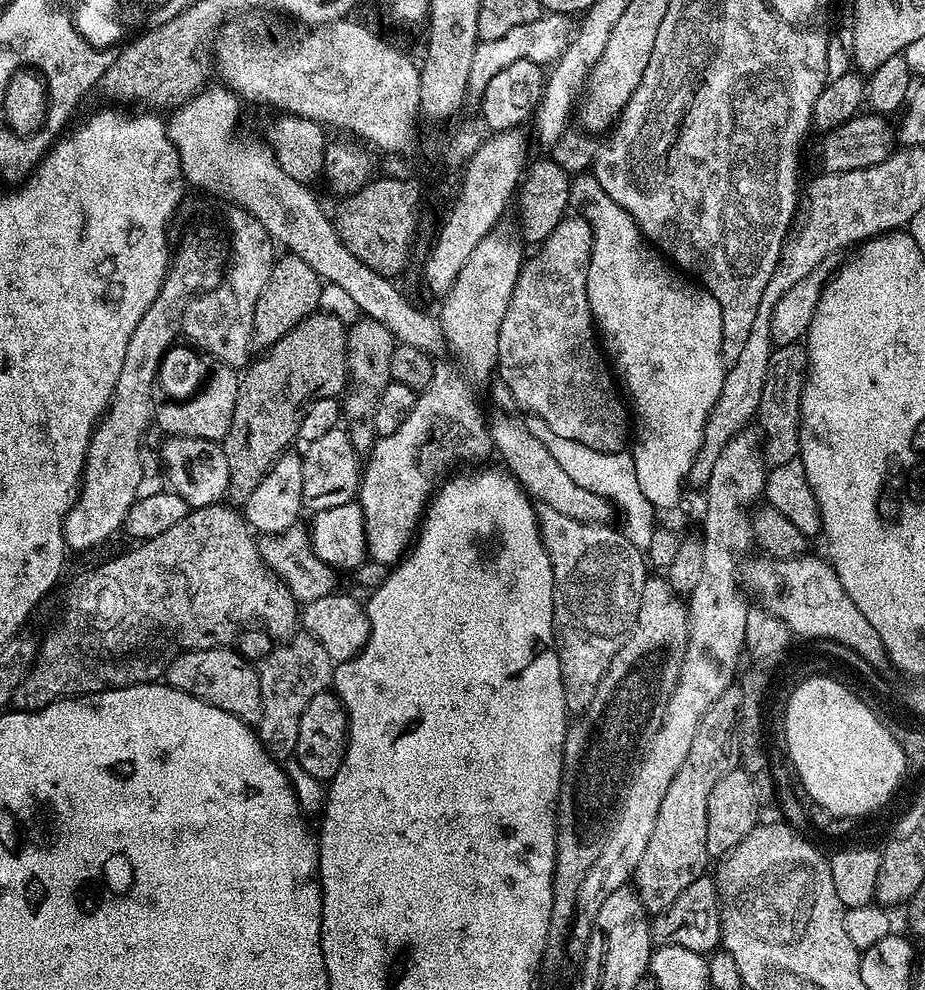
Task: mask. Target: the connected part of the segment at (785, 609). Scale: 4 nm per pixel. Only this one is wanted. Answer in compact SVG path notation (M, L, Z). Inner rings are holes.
M801 554L788 560L778 560L761 555L760 560L747 561L742 572L742 584L749 593L756 592L761 605L773 612L793 637L805 636L811 642L844 644L850 650L862 654L874 670L888 664L882 640L878 638L870 622L862 618L862 610L850 602L850 594L842 590L838 574L827 559Z

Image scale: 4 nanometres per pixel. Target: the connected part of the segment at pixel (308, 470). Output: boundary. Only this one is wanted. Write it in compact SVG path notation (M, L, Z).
M337 426L334 430L326 430L322 438L314 438L314 442L306 445L302 452L302 502L309 513L322 510L334 510L334 506L353 503L360 491L362 475L362 456L354 450L354 442L350 442L347 431Z

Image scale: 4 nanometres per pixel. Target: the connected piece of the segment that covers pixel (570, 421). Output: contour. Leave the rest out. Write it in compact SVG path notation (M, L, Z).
M572 214L561 220L560 225L539 245L537 252L540 253L521 267L508 309L502 318L502 328L498 330L498 377L505 384L501 385L514 404L516 400L518 407L532 412L528 414L535 419L546 422L546 426L550 426L550 430L554 430L558 438L582 442L582 446L590 446L590 450L623 452L630 440L630 412L594 335L592 311L586 294L586 274L591 249L592 227L583 216Z

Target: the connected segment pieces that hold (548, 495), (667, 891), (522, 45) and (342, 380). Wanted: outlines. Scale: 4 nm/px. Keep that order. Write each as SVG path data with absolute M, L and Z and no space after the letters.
M512 416L491 417L488 432L492 435L493 449L504 461L503 467L511 472L520 481L524 490L533 501L539 502L543 507L550 510L558 510L558 514L566 514L566 518L574 518L583 524L598 524L607 521L608 515L614 512L613 505L603 500L598 494L578 486L558 461L554 459L550 450L528 429L527 423L515 420Z
M728 687L706 710L702 722L698 722L698 734L690 745L690 754L674 774L674 782L666 789L666 798L662 798L662 807L658 809L658 818L654 822L654 831L650 842L642 853L642 862L638 862L634 887L642 906L649 914L664 912L690 886L690 882L709 871L710 857L706 850L706 818L710 790L714 782L737 767L740 758L737 740L737 719L740 710L740 696L735 687Z
M541 14L537 20L530 22L526 26L514 26L514 30L509 30L507 34L502 34L502 38L493 40L480 40L474 50L474 58L470 62L470 76L468 78L468 96L479 98L484 93L486 82L498 74L498 70L506 70L510 62L519 60L529 60L541 66L551 66L556 59L564 52L570 43L570 32L568 34L568 24L563 15Z
M317 311L298 322L288 334L282 334L282 338L263 349L259 353L260 357L257 360L255 357L243 369L238 386L238 402L234 402L234 418L226 437L227 443L232 443L232 448L227 449L230 470L227 499L236 503L233 505L244 505L246 498L254 494L258 482L266 478L270 466L274 466L276 459L293 447L292 439L297 439L304 409L318 398L339 397L345 391L348 380L348 347L344 341L345 335L346 326L339 318Z

